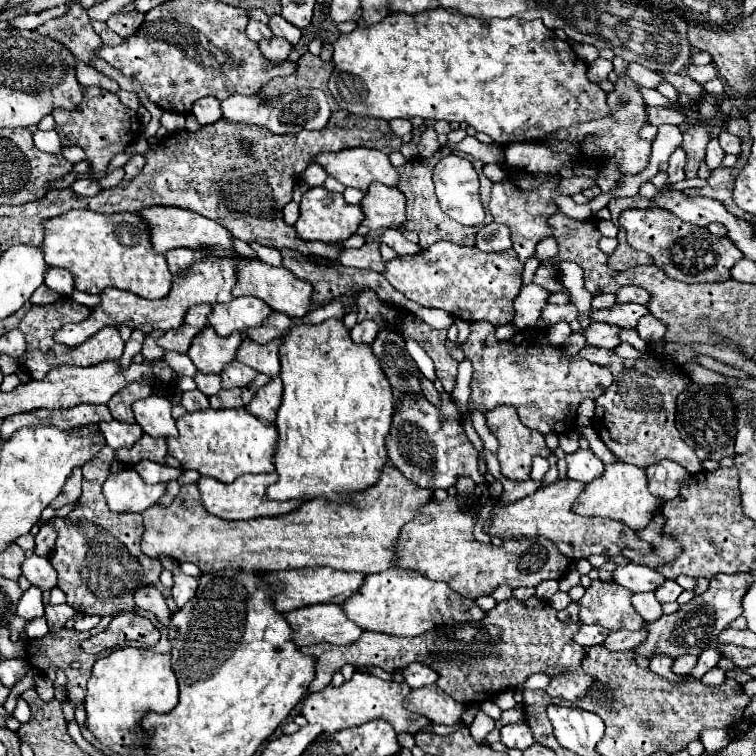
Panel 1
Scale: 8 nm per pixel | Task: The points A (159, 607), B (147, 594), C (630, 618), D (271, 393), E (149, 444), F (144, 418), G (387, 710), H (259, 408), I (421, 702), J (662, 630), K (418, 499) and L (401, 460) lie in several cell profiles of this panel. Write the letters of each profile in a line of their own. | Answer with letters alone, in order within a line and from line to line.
A B
C
D H
E
F
G
I
J
K
L

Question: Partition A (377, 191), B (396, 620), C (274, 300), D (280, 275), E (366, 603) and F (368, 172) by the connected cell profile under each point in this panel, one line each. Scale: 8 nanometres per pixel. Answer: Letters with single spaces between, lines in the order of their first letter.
A
B E
C D
F

